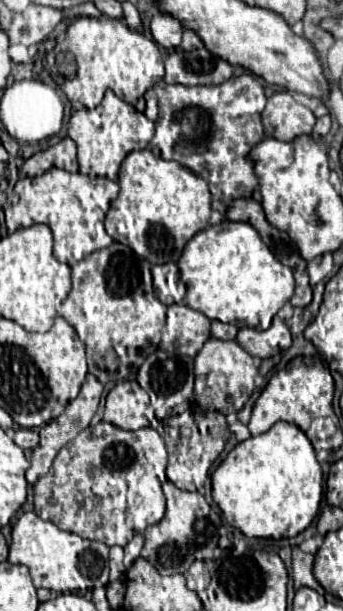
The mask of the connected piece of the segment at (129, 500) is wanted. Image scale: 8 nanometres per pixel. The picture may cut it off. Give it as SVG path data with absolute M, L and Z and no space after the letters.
M101 421L81 431L59 451L49 473L35 483L35 513L41 519L55 523L59 529L75 533L83 539L101 541L109 547L125 547L137 533L143 533L147 525L159 523L159 519L163 519L165 513L165 495L161 481L163 475L166 477L168 452L157 431L155 437L143 439L143 435L151 433L151 429L123 431L107 421Z

